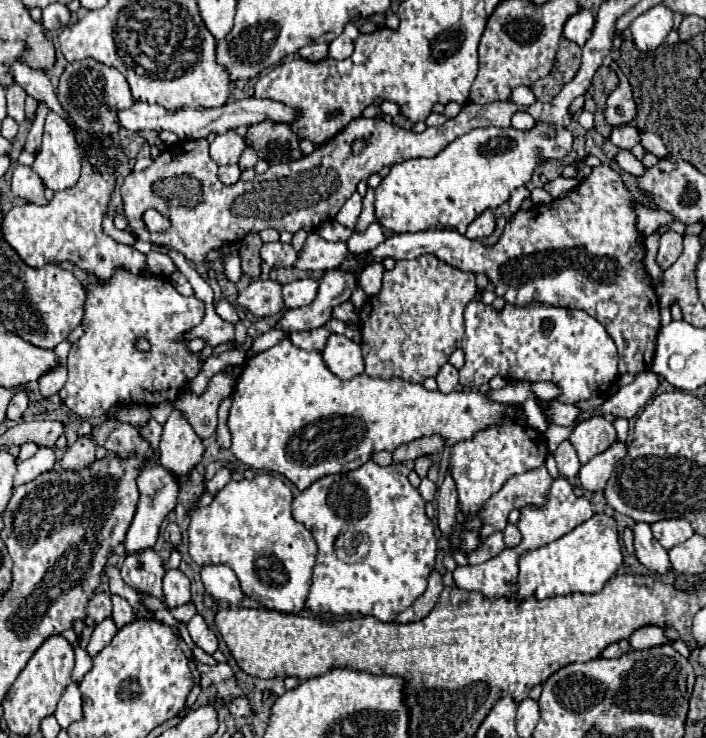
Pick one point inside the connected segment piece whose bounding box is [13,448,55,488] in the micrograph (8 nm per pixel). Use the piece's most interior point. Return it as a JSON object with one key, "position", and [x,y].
{"position":[42,461]}

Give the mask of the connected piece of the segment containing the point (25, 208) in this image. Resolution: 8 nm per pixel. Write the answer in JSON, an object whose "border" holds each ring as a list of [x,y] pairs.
{"border":[[[85,158],[79,182],[73,188],[55,192],[53,200],[47,206],[23,204],[11,208],[3,216],[3,224],[1,224],[3,238],[31,268],[43,268],[49,262],[53,264],[73,262],[77,268],[85,270],[97,280],[109,280],[115,274],[115,268],[119,266],[131,270],[131,274],[143,274],[147,268],[145,254],[133,250],[131,246],[123,246],[115,242],[103,232],[101,220],[103,220],[103,212],[107,210],[113,184],[115,178],[111,174],[109,160],[99,168],[99,172],[93,172]]]}

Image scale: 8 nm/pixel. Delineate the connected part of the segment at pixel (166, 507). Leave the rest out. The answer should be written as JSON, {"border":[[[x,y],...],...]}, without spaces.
{"border":[[[157,462],[153,466],[143,468],[143,472],[139,472],[137,484],[139,484],[139,494],[141,496],[139,496],[135,518],[133,518],[131,528],[127,530],[127,538],[125,538],[125,552],[127,554],[131,554],[131,552],[143,552],[143,550],[155,546],[157,534],[159,534],[159,526],[167,518],[167,514],[175,508],[177,496],[179,496],[179,482],[175,480],[175,476],[171,472],[167,472]]]}

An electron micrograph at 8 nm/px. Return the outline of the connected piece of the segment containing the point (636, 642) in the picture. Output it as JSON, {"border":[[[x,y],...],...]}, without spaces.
{"border":[[[643,626],[643,628],[639,628],[631,634],[629,642],[631,642],[631,648],[645,650],[645,648],[669,644],[669,638],[667,638],[665,630],[659,628],[659,626]]]}

